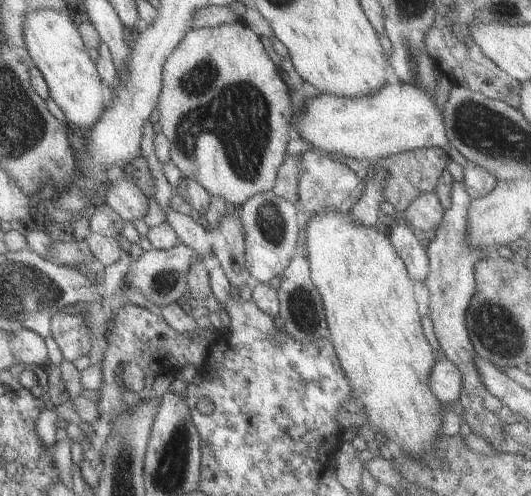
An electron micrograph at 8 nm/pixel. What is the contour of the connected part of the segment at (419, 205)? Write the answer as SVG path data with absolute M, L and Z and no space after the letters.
M434 192L420 193L420 196L412 199L407 209L402 211L402 217L408 227L412 226L425 232L436 230L442 220L443 213Z

